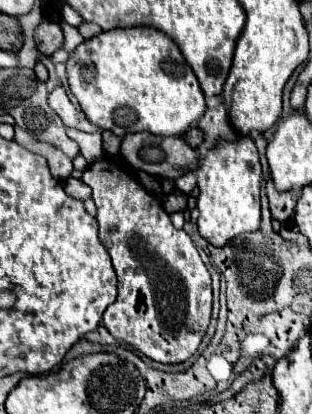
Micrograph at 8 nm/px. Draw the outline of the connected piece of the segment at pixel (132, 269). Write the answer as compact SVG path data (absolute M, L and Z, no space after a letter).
M104 160L90 164L84 170L82 180L92 188L92 200L98 208L96 220L100 226L100 236L102 240L110 240L102 244L108 250L118 276L118 298L106 308L102 318L106 328L116 340L140 350L156 362L184 362L196 352L198 344L202 342L212 314L210 274L200 260L194 242L184 230L174 228L170 216L154 196L150 196L130 174L122 172L114 164L108 164Z

